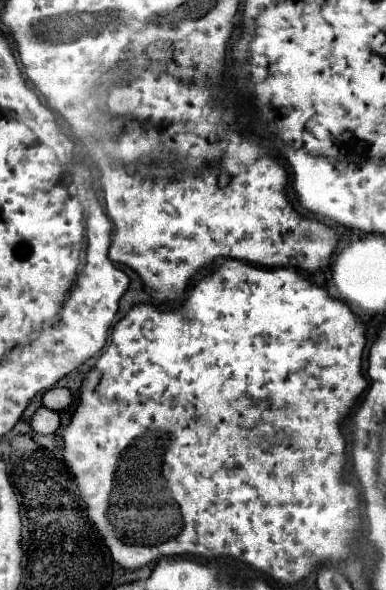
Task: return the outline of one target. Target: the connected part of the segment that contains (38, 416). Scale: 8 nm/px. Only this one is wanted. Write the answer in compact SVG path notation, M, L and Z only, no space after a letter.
M40 407L30 417L30 427L40 435L48 435L48 433L54 433L60 427L60 417L58 417L56 411L48 411L46 407Z

